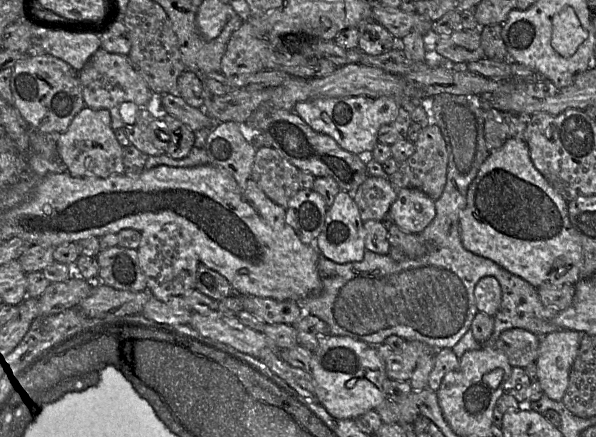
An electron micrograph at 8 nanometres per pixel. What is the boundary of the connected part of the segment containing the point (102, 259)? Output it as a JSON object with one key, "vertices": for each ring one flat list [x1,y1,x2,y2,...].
{"vertices":[[119,244,102,249,96,256,99,272,97,282,109,285,119,290,125,291,146,291,147,289,147,277,140,265,137,250,122,247]]}

